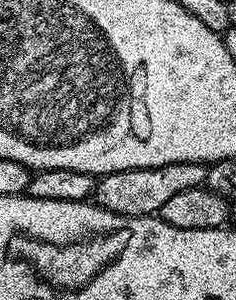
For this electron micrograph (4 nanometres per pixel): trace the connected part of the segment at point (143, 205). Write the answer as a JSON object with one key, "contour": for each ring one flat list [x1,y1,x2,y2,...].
{"contour":[[172,163,162,167,113,171,96,180,95,202,97,206,120,215,157,215,175,193,202,186,208,172,209,167,203,163]]}

